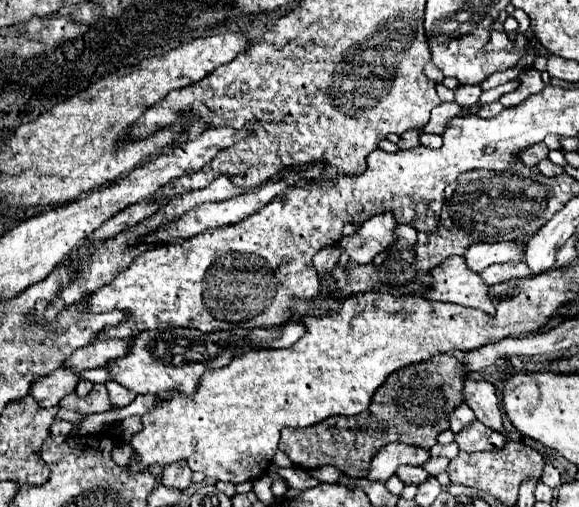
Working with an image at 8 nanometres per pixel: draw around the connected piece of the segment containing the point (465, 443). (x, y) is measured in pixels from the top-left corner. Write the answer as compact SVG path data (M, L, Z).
M475 420L471 426L455 434L455 442L463 452L479 452L479 450L499 450L501 446L505 446L507 438L501 432L495 432L487 428L483 422Z

